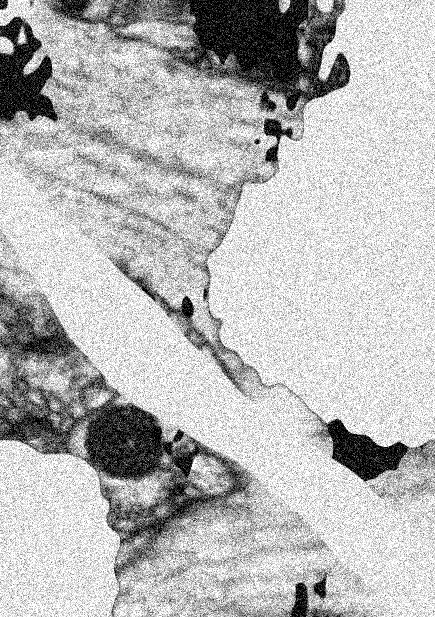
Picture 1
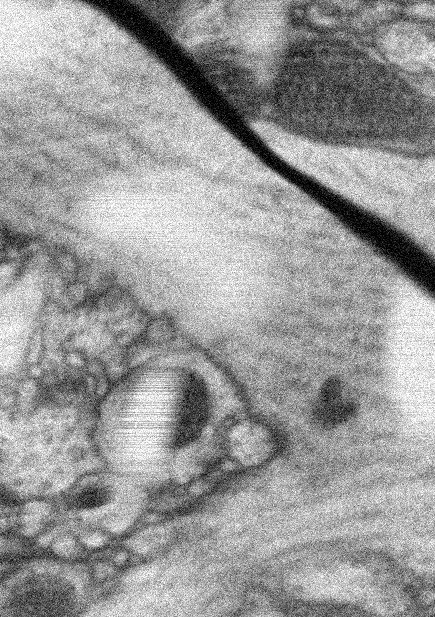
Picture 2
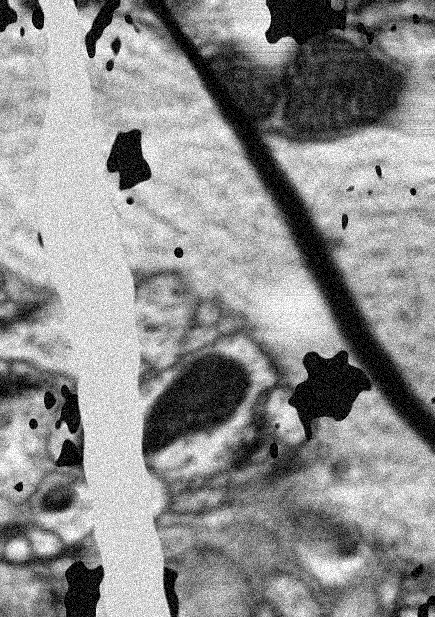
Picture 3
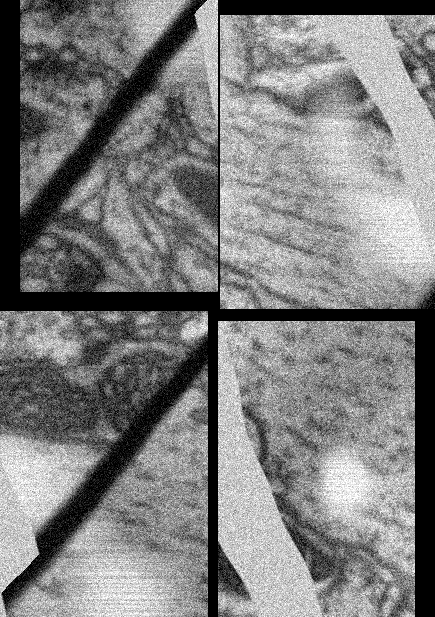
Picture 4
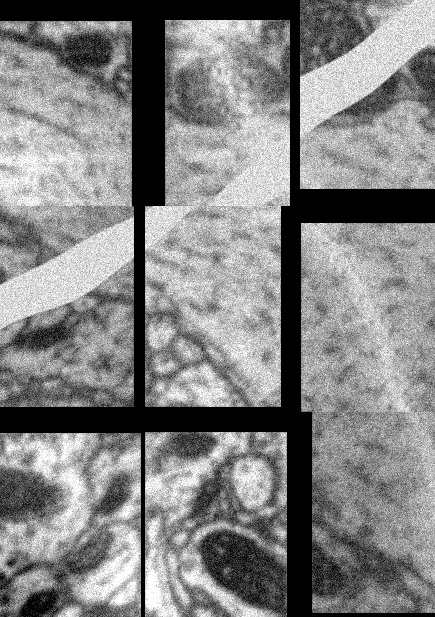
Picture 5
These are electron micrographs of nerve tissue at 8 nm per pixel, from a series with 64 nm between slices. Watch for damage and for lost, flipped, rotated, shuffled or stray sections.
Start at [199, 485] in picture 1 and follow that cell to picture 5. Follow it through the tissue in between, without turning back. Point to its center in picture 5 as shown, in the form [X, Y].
[253, 481]

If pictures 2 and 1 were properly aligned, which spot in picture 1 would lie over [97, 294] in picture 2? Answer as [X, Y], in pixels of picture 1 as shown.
[46, 337]

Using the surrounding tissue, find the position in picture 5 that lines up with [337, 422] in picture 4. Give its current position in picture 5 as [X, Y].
[377, 434]

